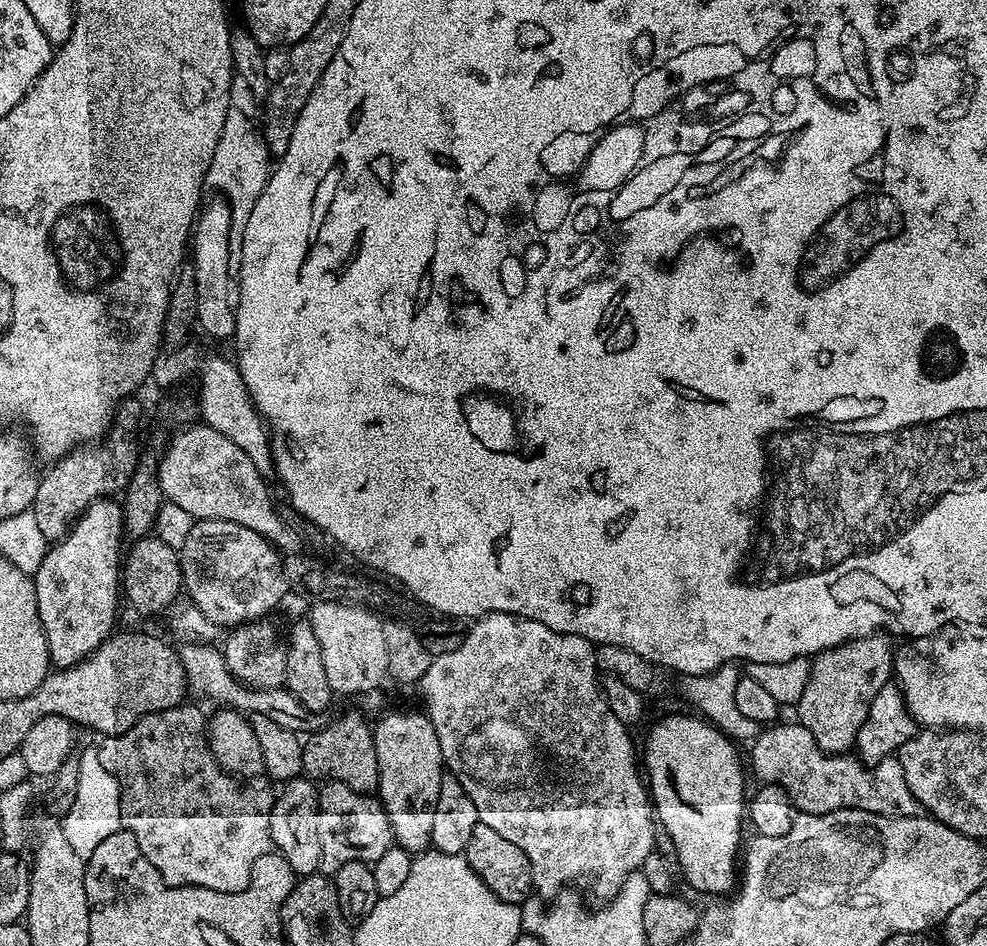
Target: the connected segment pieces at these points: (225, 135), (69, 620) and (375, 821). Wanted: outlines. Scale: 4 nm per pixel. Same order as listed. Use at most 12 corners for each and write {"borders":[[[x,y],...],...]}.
{"borders":[[[229,111],[205,185],[243,232],[270,175],[253,117]],[[95,500],[34,577],[48,659],[113,635],[124,510]],[[318,792],[320,872],[375,864],[393,847],[375,795]]]}

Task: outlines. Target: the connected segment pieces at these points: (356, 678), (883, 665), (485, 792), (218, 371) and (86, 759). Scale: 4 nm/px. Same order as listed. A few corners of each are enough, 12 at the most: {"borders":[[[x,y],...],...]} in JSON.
{"borders":[[[321,600],[310,619],[333,693],[388,676],[384,620]],[[884,634],[811,661],[798,720],[823,752],[855,745],[893,679]],[[490,612],[418,681],[544,884],[658,836],[591,640]],[[188,344],[157,355],[168,388],[200,364],[203,423],[230,438],[260,473],[272,468],[270,432],[235,363],[199,360]],[[99,751],[79,753],[62,817],[82,858],[121,831],[120,783]]]}

